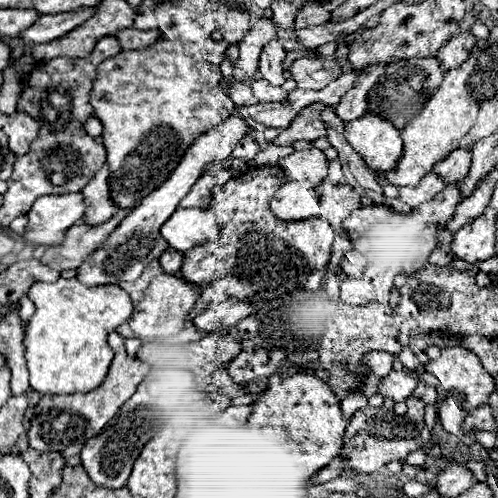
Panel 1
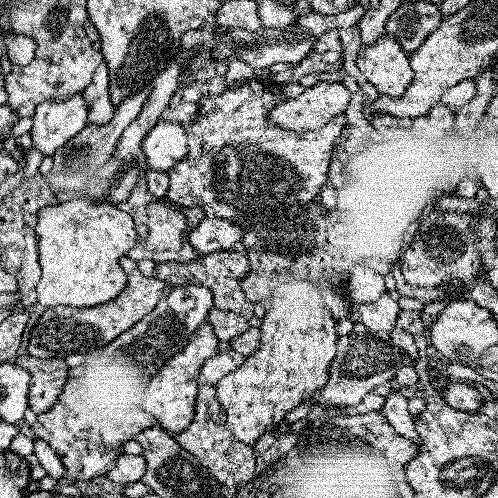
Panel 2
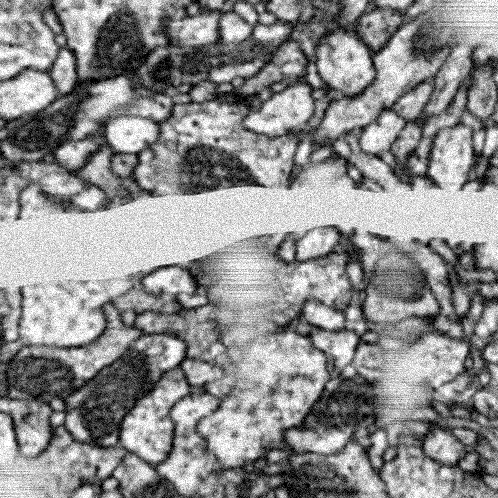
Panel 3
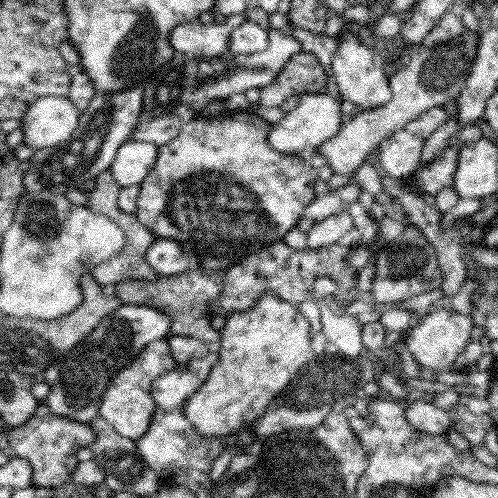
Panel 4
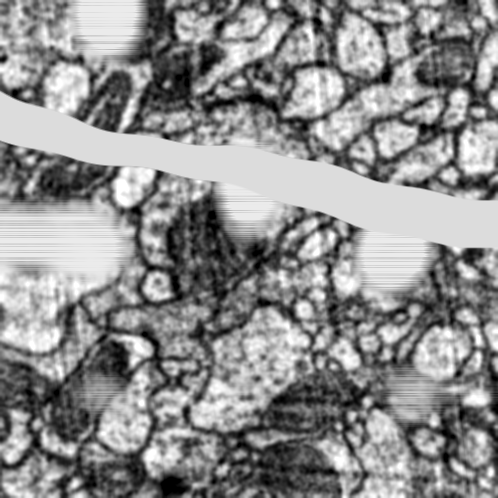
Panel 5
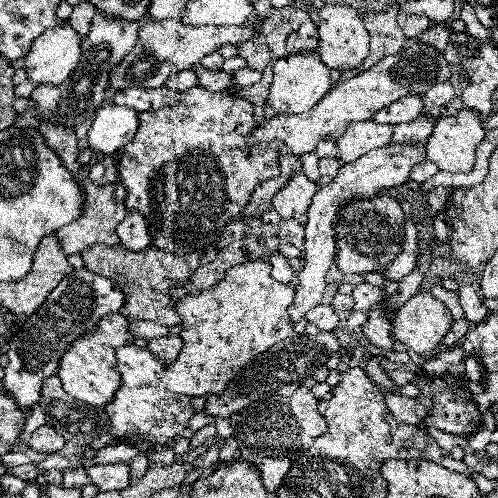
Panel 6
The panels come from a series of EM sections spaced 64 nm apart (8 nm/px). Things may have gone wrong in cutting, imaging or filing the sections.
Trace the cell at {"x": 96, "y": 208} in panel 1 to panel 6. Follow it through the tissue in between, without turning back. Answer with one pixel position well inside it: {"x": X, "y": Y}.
{"x": 83, "y": 15}

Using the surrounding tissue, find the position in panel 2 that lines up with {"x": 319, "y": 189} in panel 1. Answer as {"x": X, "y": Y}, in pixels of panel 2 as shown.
{"x": 336, "y": 128}

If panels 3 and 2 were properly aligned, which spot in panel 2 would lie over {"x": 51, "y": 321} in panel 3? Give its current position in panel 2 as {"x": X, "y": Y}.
{"x": 69, "y": 280}

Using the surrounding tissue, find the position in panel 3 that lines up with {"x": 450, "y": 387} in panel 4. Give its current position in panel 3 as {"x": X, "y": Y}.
{"x": 472, "y": 418}

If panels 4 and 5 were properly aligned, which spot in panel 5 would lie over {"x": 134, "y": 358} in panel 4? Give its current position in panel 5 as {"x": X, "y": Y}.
{"x": 128, "y": 381}

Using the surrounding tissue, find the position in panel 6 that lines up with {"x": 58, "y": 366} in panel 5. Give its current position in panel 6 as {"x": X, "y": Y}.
{"x": 26, "y": 297}

